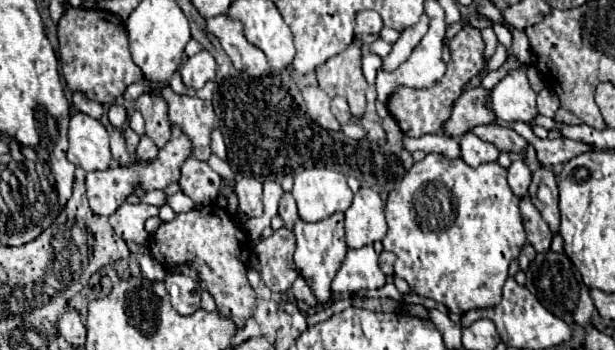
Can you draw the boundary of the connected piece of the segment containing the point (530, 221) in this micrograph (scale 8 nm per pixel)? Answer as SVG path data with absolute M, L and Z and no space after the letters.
M526 195L526 199L520 201L520 213L522 213L522 219L524 219L524 227L526 227L530 245L532 245L538 253L550 251L552 233L550 233L546 221L542 219L540 211L532 205L532 201L530 201L528 195Z

